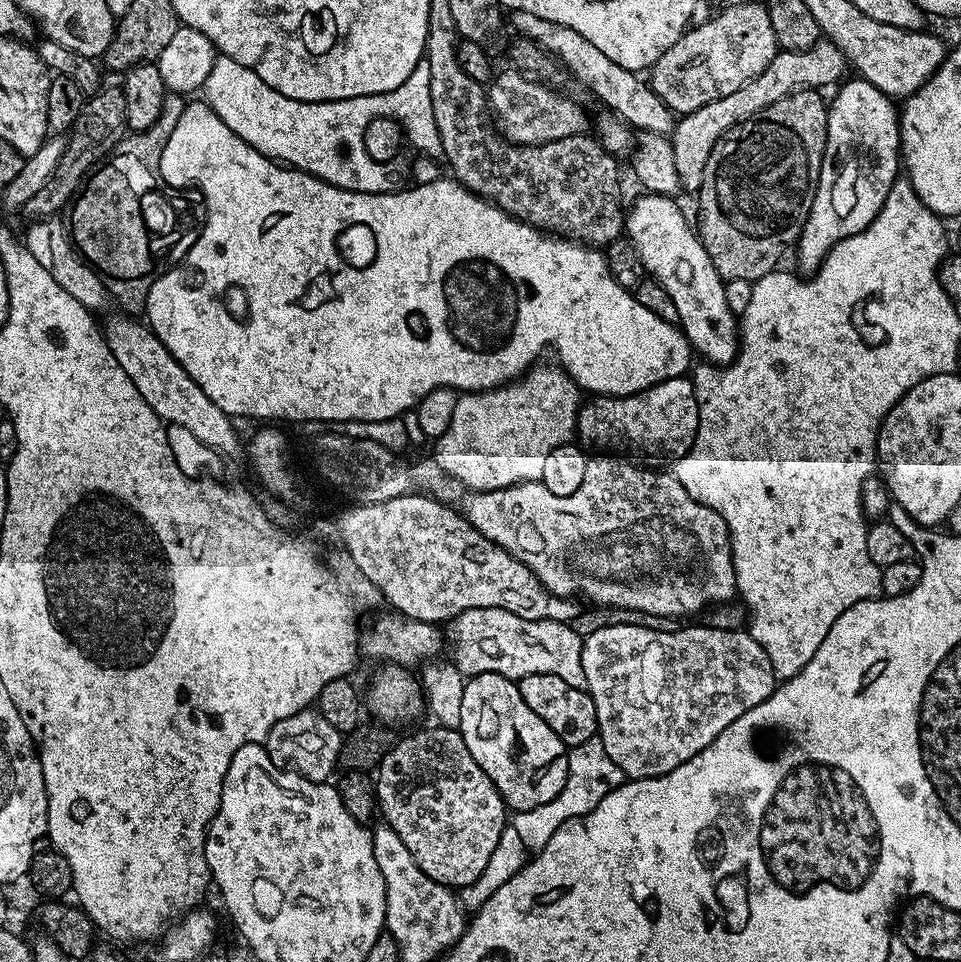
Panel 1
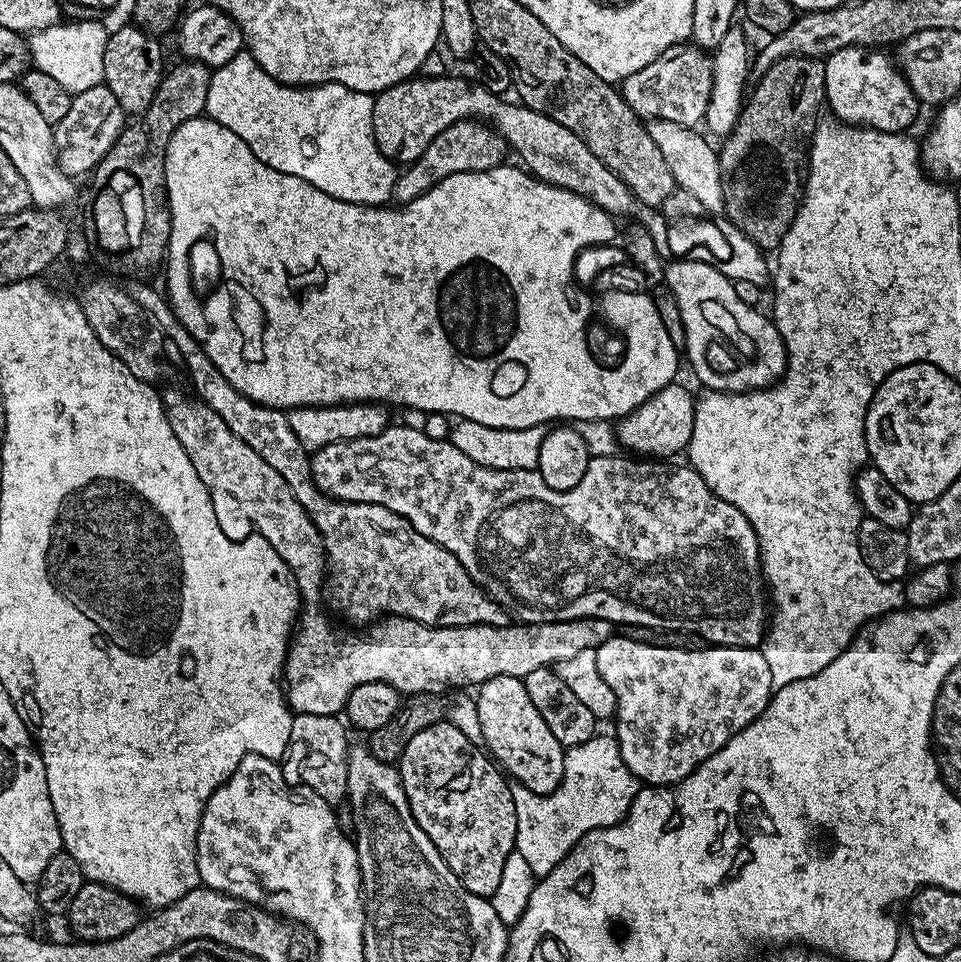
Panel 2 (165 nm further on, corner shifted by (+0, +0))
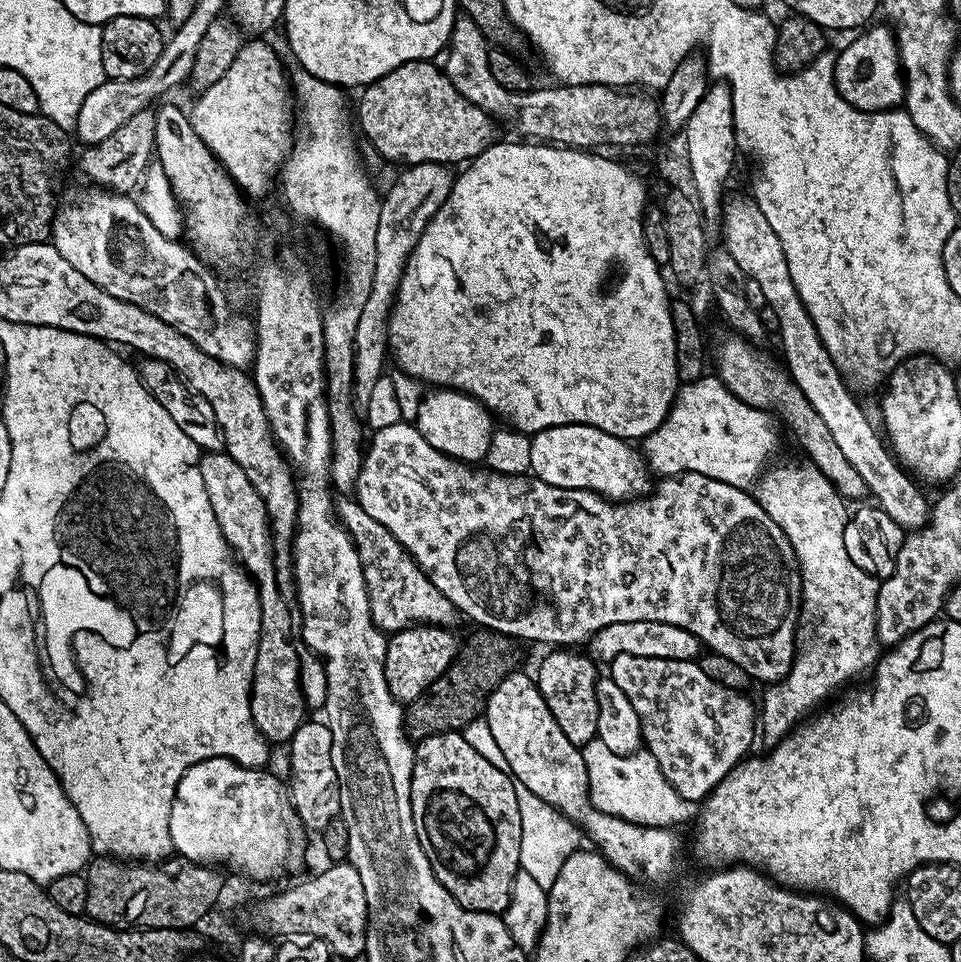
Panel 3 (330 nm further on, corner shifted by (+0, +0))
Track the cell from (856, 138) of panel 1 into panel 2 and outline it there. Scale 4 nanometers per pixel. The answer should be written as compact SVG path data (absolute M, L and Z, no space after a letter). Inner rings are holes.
M861 46L859 48L843 48L834 55L824 60L826 70L826 90L824 99L826 108L835 119L845 123L854 124L857 128L873 128L879 132L907 133L908 127L916 120L916 115L922 111L920 99L914 94L914 90L906 82L903 72L887 56L887 51L876 46Z

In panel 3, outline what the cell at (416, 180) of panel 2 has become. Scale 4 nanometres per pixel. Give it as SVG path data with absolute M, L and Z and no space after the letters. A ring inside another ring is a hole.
M422 162L410 164L404 172L383 193L378 210L378 234L374 237L374 276L370 294L358 317L358 328L354 335L354 368L350 396L355 407L367 409L375 383L385 375L384 359L389 359L388 319L392 313L392 304L396 301L396 291L402 282L406 262L412 259L414 246L418 238L430 226L434 214L448 200L452 190L454 172L449 165Z

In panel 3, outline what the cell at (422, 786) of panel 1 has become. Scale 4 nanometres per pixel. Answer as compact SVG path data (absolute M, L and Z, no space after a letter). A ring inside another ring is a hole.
M463 731L428 736L415 745L415 750L410 782L414 830L418 834L418 842L422 842L422 850L426 850L438 882L442 882L442 886L446 886L450 895L466 910L500 916L510 906L514 878L521 871L522 817L513 777L478 754L466 742Z

